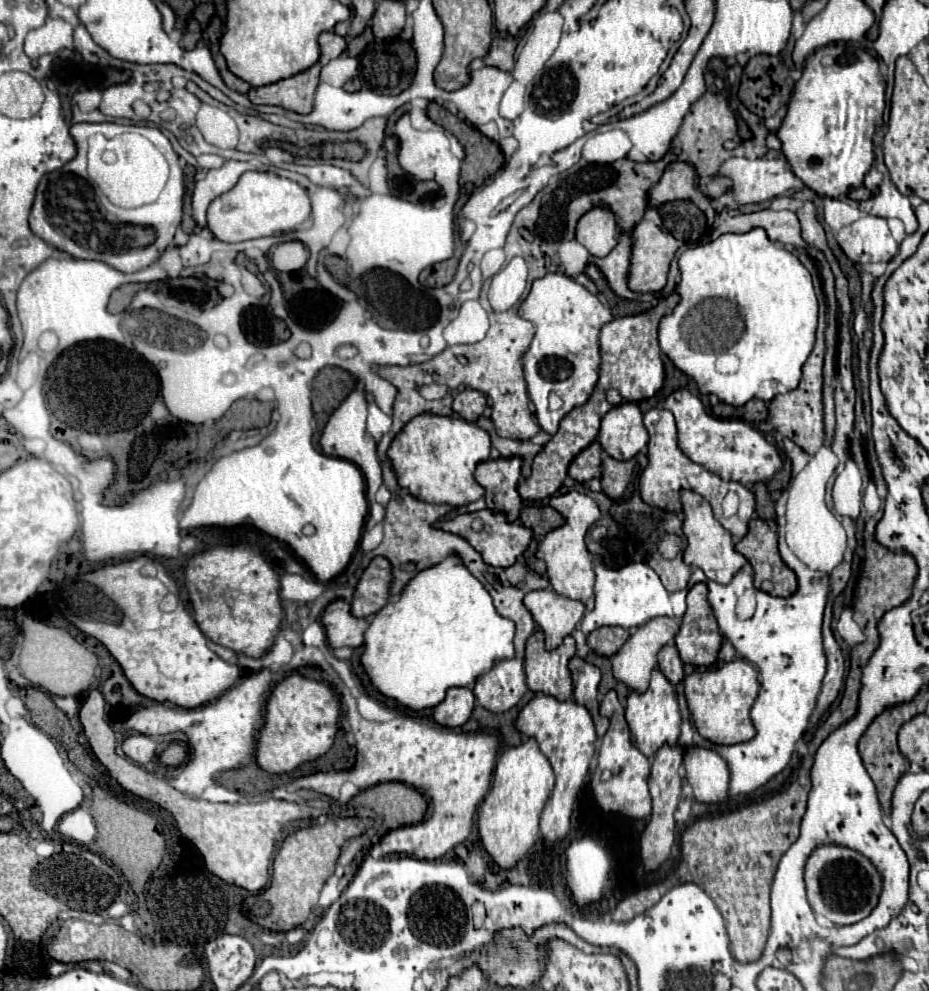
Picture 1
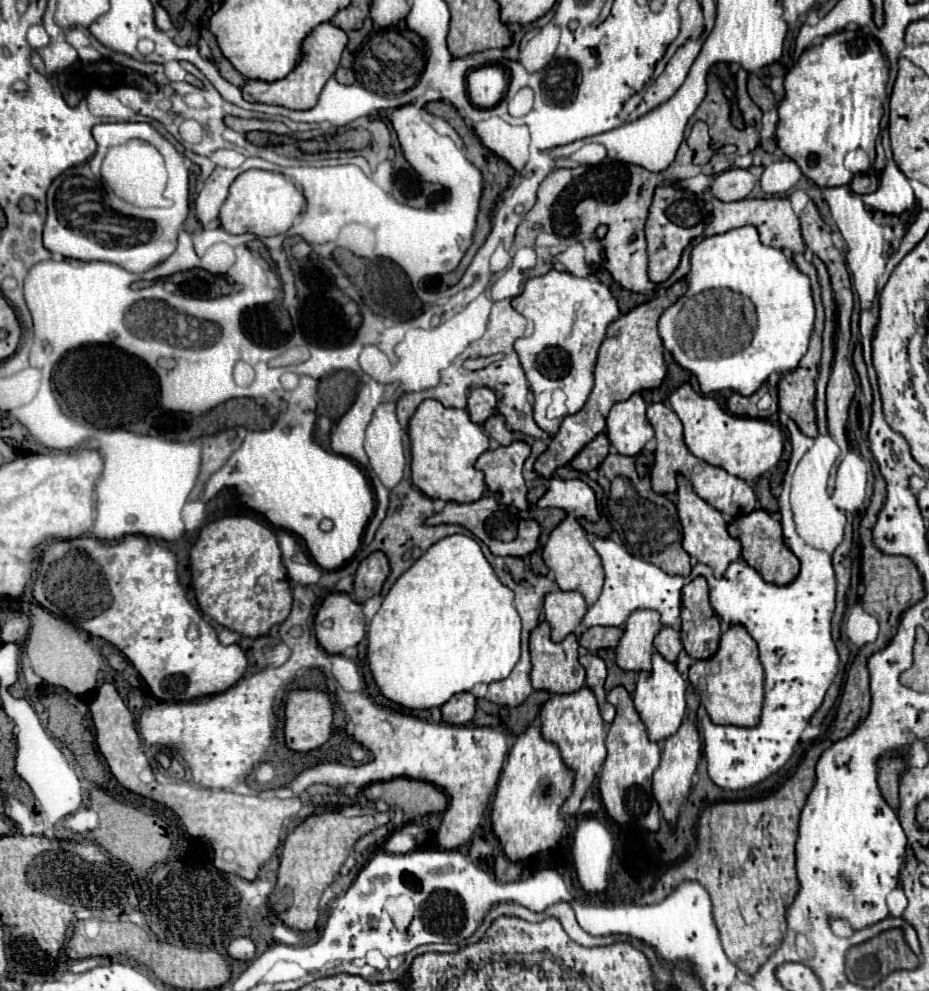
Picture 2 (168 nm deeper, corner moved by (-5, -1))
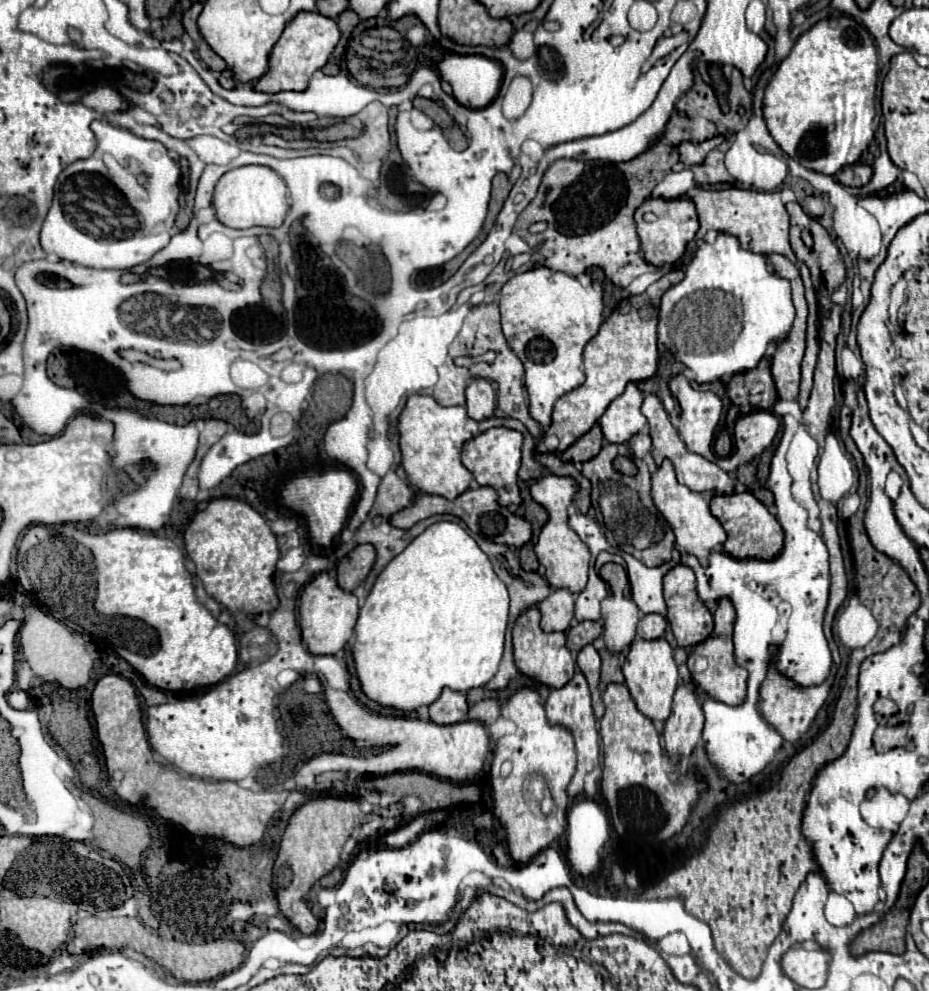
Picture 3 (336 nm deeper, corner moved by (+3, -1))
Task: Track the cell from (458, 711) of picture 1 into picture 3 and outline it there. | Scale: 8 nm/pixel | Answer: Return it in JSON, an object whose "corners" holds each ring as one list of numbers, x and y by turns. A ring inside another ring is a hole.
{"corners":[[445,689,441,697,429,705,429,717,439,725,451,725,457,721,467,721,467,699,459,691]]}

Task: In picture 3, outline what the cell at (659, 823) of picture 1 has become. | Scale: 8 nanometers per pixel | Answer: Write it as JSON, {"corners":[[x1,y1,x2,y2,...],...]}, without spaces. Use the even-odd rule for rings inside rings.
{"corners":[[681,681,673,697,671,715,667,717,663,729,665,751,673,757,689,757,701,739,703,721,705,717,695,689]]}

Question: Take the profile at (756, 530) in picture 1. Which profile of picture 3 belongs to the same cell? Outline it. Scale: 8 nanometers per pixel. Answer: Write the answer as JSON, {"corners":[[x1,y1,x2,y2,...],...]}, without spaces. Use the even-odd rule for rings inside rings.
{"corners":[[749,491,731,493,731,495,717,493,711,497,709,507,711,507,711,513,721,521,723,529,727,531,727,541,723,543,723,549,731,557,735,559,745,559,745,557,773,559,783,549,783,529,779,521]]}

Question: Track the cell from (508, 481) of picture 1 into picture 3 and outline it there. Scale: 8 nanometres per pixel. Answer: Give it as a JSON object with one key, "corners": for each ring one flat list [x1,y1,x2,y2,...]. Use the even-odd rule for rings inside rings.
{"corners":[[497,427,497,429,487,429,485,433,479,433,473,439,465,441,461,451,463,465,473,473,479,485,489,485,497,491,499,505,503,507,521,503,521,495,517,487,517,471,521,465,521,443,523,443,523,435,519,431]]}

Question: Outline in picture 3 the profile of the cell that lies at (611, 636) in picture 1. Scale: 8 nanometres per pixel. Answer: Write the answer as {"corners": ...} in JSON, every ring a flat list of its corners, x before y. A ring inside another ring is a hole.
{"corners":[[581,621,567,631,567,647,581,651,585,645,593,643,603,633,601,621]]}

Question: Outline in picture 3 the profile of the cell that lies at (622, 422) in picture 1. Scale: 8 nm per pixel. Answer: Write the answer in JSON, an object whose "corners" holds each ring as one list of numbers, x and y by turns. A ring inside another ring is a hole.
{"corners":[[629,383,625,393,619,395,599,419,599,425,607,441,625,443,631,435,645,427,647,419,641,413,641,403,643,393,637,389,635,383]]}

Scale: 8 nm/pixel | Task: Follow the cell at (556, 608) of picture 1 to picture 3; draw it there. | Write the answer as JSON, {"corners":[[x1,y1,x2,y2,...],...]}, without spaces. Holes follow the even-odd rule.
{"corners":[[555,589,547,599,539,603,541,611,541,629,545,633,551,631,567,631,573,623,573,593,567,589]]}

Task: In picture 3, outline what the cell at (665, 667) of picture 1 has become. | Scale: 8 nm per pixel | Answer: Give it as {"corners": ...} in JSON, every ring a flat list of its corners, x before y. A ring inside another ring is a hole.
{"corners":[[647,613,647,615,641,615,641,621,637,625,637,635,641,639,659,639,665,635,665,627,667,627,667,621,663,615]]}

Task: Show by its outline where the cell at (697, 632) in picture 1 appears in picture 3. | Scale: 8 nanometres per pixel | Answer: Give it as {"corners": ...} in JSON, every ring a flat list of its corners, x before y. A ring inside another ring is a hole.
{"corners":[[675,565,669,573,665,573,663,595,667,603,667,619,669,619,671,631,681,647,693,647,713,633,713,615,699,599,697,589,695,589,695,573,689,567]]}

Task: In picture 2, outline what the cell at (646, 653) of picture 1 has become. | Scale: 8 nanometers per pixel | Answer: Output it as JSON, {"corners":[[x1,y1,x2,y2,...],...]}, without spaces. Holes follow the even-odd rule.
{"corners":[[635,611,627,623,625,633,615,649,617,665,623,671,647,671,651,669,651,657,655,653,653,639,663,629,657,611]]}

